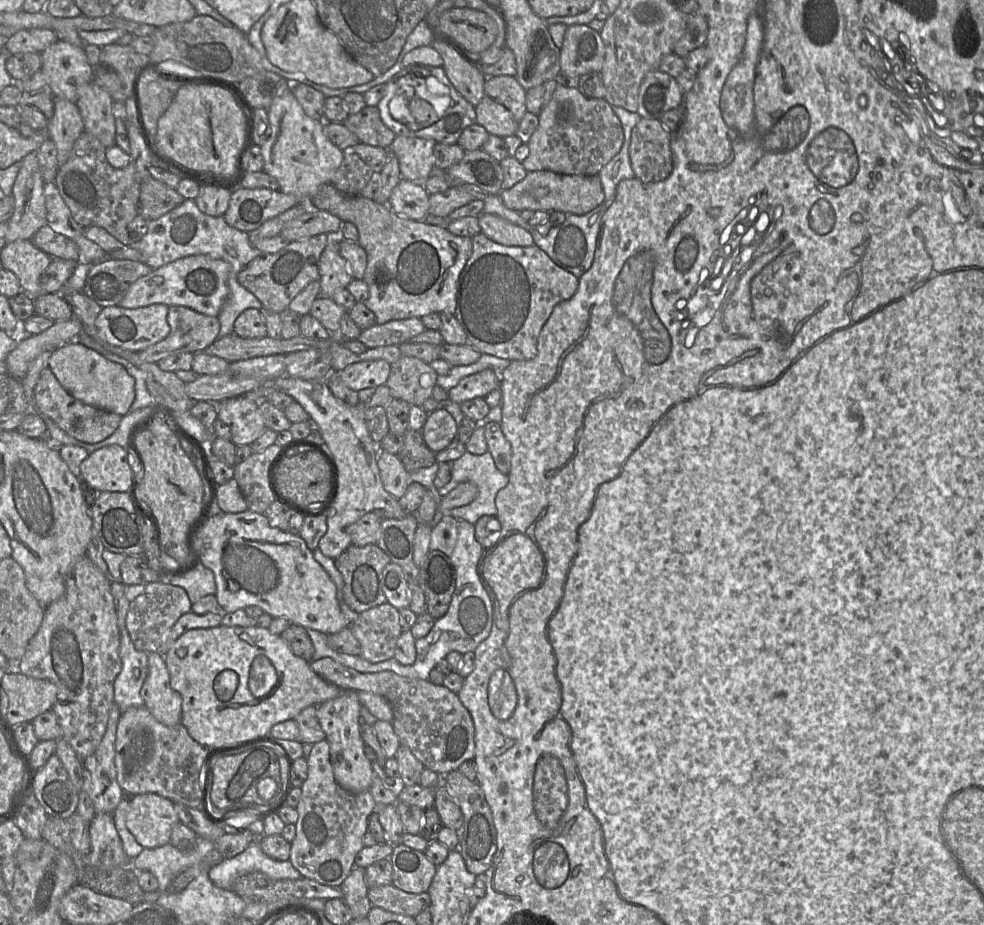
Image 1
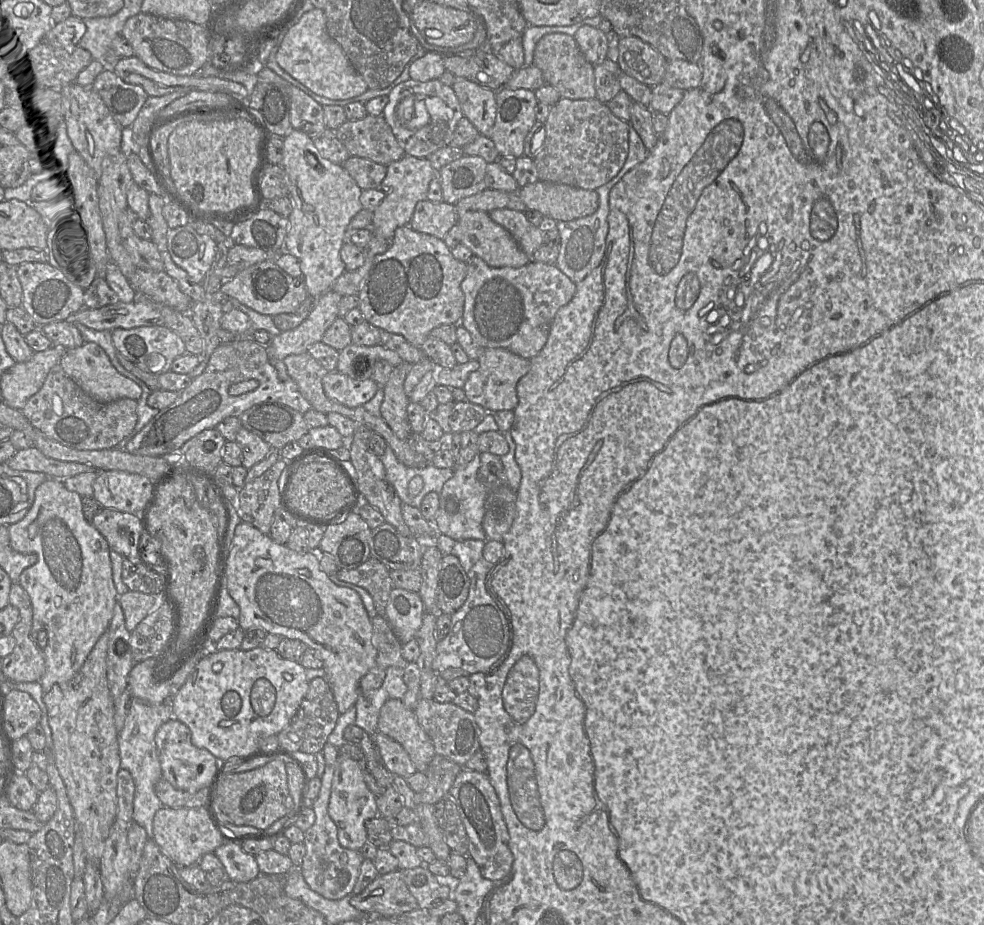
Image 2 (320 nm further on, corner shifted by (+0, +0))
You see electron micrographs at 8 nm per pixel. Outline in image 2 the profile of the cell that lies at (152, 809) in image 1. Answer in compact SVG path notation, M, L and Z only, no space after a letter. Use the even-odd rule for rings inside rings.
M205 807L159 809L153 818L153 840L178 867L196 865L198 860L228 842L214 824Z

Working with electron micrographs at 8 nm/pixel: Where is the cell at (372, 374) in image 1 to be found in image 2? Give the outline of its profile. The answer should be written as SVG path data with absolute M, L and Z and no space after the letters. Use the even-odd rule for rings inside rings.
M338 371L328 372L322 378L322 385L329 399L349 408L363 406L379 389L372 379L357 381Z

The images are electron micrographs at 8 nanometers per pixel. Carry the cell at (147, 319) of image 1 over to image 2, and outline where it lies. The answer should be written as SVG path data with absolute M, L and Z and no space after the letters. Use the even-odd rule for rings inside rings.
M164 325L111 331L118 354L154 375L171 371L172 362L186 353L182 339Z

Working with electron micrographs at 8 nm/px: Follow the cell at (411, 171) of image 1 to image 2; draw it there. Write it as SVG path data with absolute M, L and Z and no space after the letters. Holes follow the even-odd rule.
M404 155L400 160L387 166L387 173L380 185L383 200L373 210L373 221L370 229L375 236L381 236L391 242L395 230L409 225L418 202L427 199L429 185L438 175L427 158L416 158Z

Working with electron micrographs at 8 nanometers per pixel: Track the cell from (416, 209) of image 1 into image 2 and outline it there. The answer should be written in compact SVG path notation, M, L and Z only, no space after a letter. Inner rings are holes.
M425 199L416 204L408 226L416 232L444 239L457 222L458 214L455 205Z

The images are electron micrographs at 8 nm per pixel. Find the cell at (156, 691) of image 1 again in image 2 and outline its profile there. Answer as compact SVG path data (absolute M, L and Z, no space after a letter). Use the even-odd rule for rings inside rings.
M174 718L158 728L155 734L155 743L162 777L174 788L189 793L195 793L207 787L206 803L218 777L222 773L224 763L217 760L207 750L194 746L188 727Z

